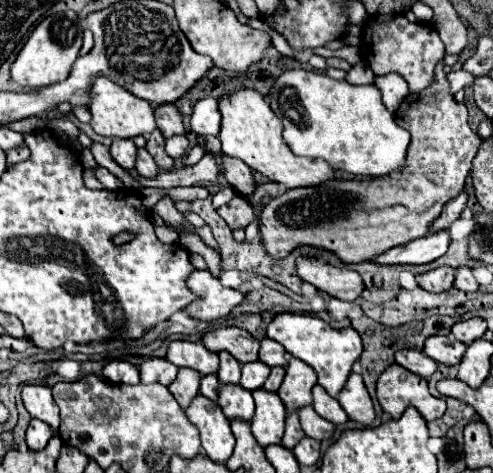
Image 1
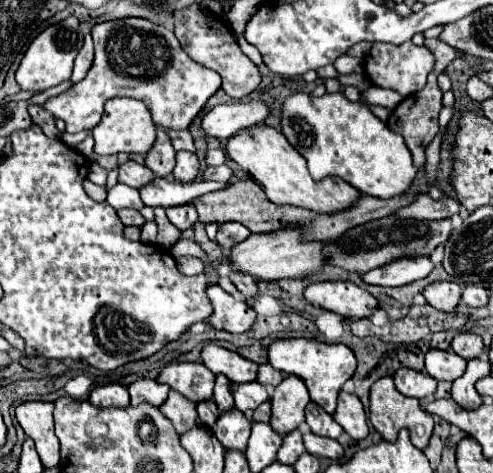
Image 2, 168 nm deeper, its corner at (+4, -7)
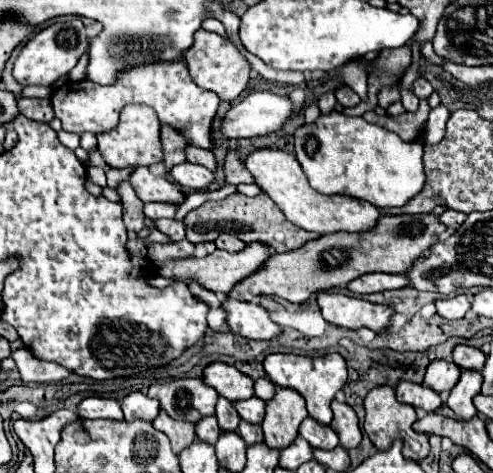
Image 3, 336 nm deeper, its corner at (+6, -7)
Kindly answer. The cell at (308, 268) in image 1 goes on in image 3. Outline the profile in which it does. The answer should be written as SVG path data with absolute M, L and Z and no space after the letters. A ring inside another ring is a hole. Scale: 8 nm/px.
M322 291L322 293L318 293L316 301L328 323L338 325L338 327L348 327L348 329L368 327L368 329L380 333L388 327L388 319L394 313L392 307L376 305L366 299L348 297L342 293Z

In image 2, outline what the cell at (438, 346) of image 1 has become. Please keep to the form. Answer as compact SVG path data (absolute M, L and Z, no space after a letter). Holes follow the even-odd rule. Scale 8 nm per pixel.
M430 349L426 353L426 373L434 379L442 381L454 381L462 377L466 369L466 361L460 359L454 351L440 351L440 349Z

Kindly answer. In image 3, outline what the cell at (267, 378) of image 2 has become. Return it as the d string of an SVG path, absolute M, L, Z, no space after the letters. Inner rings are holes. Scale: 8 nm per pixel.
M260 377L260 379L256 379L256 383L254 383L254 391L256 391L256 397L260 397L260 399L264 399L264 401L270 401L270 399L274 397L276 387L274 387L274 383L270 383L268 377Z

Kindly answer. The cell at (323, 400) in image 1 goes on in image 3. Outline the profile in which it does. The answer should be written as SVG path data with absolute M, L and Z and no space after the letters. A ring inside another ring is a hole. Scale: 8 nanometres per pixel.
M306 417L300 425L300 435L318 449L334 449L338 445L338 435L330 425L318 425L314 419Z

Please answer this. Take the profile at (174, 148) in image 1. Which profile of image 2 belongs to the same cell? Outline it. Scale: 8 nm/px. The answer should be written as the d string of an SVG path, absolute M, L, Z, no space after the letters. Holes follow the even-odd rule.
M180 151L180 153L176 155L176 167L174 167L174 177L176 177L176 181L190 183L190 181L194 181L198 175L200 175L198 157L192 155L192 153Z

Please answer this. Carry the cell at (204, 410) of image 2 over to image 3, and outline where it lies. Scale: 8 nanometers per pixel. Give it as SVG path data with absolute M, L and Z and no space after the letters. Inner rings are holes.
M210 415L210 417L202 419L202 421L198 421L196 423L196 435L198 435L198 439L214 445L218 441L218 435L220 435L220 427L218 427L216 417Z

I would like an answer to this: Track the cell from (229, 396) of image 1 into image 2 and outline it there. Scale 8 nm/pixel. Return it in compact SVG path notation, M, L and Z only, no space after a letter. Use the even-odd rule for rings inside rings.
M224 411L220 413L216 427L212 433L218 437L224 449L246 451L248 437L250 437L250 421L240 411Z

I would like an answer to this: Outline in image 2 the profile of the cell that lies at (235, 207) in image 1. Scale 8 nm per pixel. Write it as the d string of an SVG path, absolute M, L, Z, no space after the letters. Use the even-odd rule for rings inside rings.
M224 223L224 227L218 227L218 235L216 235L216 243L222 249L232 249L236 243L242 243L244 239L248 239L250 231L240 227L238 223Z

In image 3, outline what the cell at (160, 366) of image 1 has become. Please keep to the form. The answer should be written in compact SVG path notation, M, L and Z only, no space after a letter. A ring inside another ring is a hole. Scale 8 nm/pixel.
M132 391L122 399L122 411L126 421L132 421L132 419L152 421L158 415L160 407L158 407L158 399L150 399L142 391Z

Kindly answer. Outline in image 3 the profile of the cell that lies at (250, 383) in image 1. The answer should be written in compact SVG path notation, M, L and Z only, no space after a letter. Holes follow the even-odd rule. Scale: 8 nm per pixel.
M252 397L252 399L244 399L244 401L238 401L234 403L238 415L248 421L248 423L262 423L264 419L264 407L266 407L266 401L258 399L258 397Z

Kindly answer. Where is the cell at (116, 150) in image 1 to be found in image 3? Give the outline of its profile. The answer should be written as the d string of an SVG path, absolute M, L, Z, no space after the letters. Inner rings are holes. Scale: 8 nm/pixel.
M136 167L130 175L130 185L134 187L140 201L168 201L168 203L184 203L186 195L180 185L170 183L166 177L156 177L148 167Z

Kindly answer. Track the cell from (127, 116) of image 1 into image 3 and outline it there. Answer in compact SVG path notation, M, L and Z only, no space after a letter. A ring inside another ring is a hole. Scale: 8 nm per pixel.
M130 105L122 109L118 127L114 131L98 133L98 151L110 167L136 167L136 165L152 165L162 161L162 145L160 145L160 121L152 107L146 105Z

